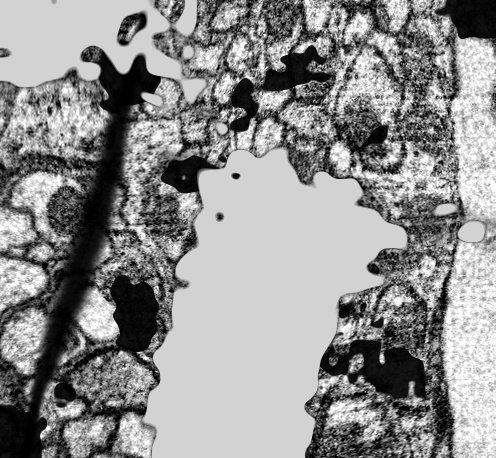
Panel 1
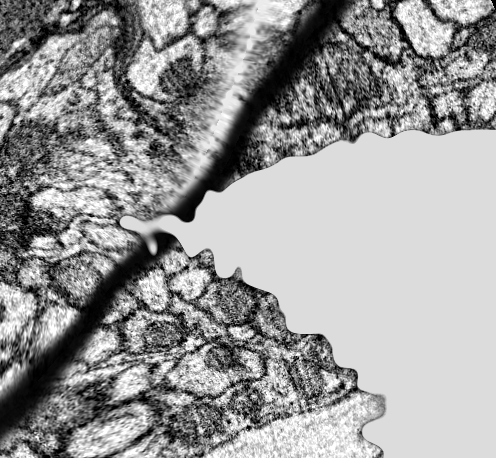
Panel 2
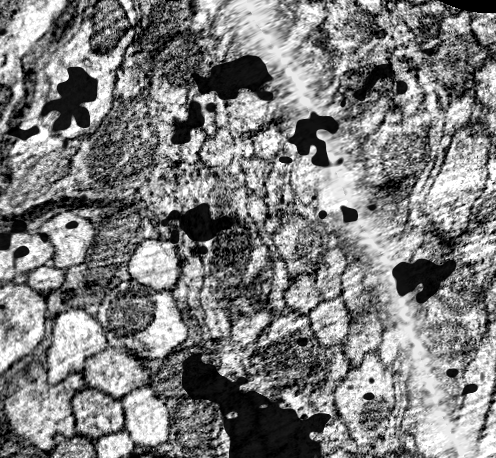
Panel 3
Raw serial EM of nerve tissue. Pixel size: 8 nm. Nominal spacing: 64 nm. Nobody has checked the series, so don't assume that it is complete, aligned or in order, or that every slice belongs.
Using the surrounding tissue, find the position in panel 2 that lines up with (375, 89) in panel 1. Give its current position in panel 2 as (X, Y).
(211, 371)

